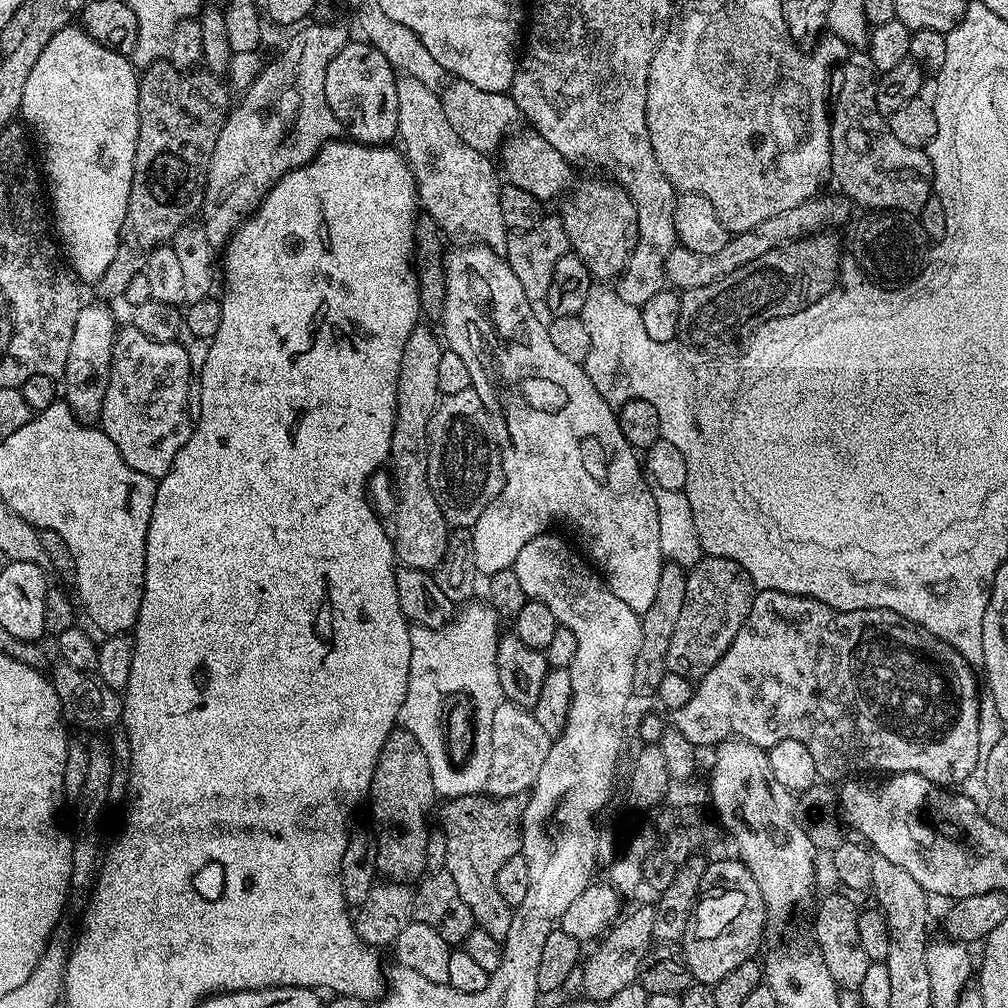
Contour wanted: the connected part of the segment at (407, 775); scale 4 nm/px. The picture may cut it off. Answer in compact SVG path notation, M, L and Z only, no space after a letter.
M399 726L392 729L386 738L386 746L382 746L382 754L378 758L378 766L374 770L370 804L372 800L372 824L376 833L376 859L377 873L385 881L393 884L411 885L425 875L427 860L426 846L430 831L428 824L428 811L432 803L438 800L434 790L434 778L430 774L430 762L426 762L426 754L422 754L422 746L418 746L418 738Z

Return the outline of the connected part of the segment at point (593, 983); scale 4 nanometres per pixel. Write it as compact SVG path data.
M648 906L648 908L634 909L629 916L621 915L608 929L603 939L595 945L597 948L589 956L587 953L582 964L582 972L584 968L583 995L587 999L593 1002L599 1002L599 1000L607 1002L610 998L614 998L616 991L637 983L641 963L647 958L654 944L652 935L654 934L655 913L655 907Z

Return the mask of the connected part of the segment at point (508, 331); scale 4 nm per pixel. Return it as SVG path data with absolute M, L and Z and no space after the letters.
M473 243L468 247L472 248L456 248L453 252L451 249L444 257L445 302L442 317L442 325L444 324L442 340L454 354L458 354L458 358L462 358L462 362L466 362L466 367L470 370L471 388L478 394L478 398L482 398L489 416L492 417L494 439L499 447L502 466L504 467L504 485L498 494L498 498L482 514L482 518L478 518L475 526L470 529L474 558L476 559L476 571L485 577L489 577L496 571L511 568L512 563L518 558L518 550L522 550L522 546L526 546L526 542L530 542L530 538L539 536L541 532L549 531L555 520L561 520L562 523L569 524L576 531L583 555L598 569L609 590L618 594L618 598L622 598L622 602L626 602L626 606L630 606L630 610L643 614L646 610L650 610L650 605L654 603L654 594L658 594L660 569L664 567L666 561L660 555L658 510L654 506L652 488L642 471L637 449L626 442L613 405L607 404L602 398L602 394L598 394L598 390L594 390L594 382L590 382L590 378L584 372L583 364L570 362L570 358L565 358L554 347L554 342L550 342L547 323L536 317L536 312L532 309L535 308L533 301L526 298L526 293L522 290L522 285L518 282L517 276L514 275L514 270L510 270L507 259L502 258L497 249L486 248L482 244Z

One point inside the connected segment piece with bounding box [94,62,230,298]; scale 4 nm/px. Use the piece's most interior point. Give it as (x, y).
(181, 112)

